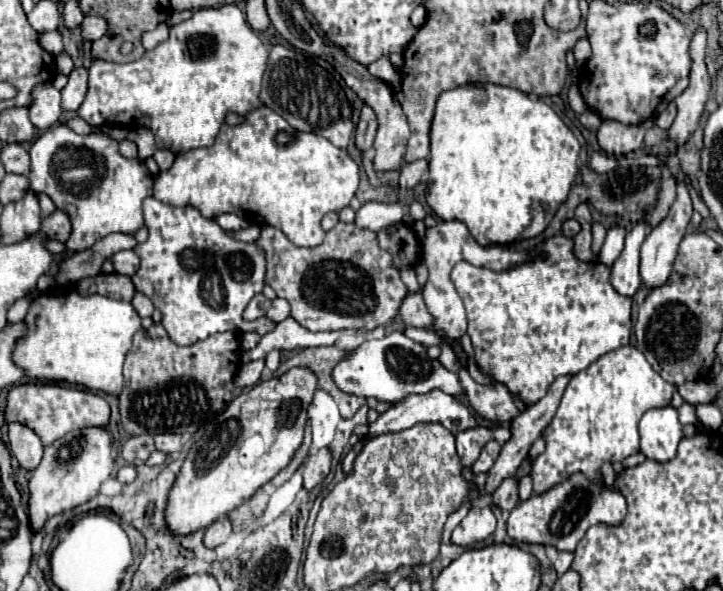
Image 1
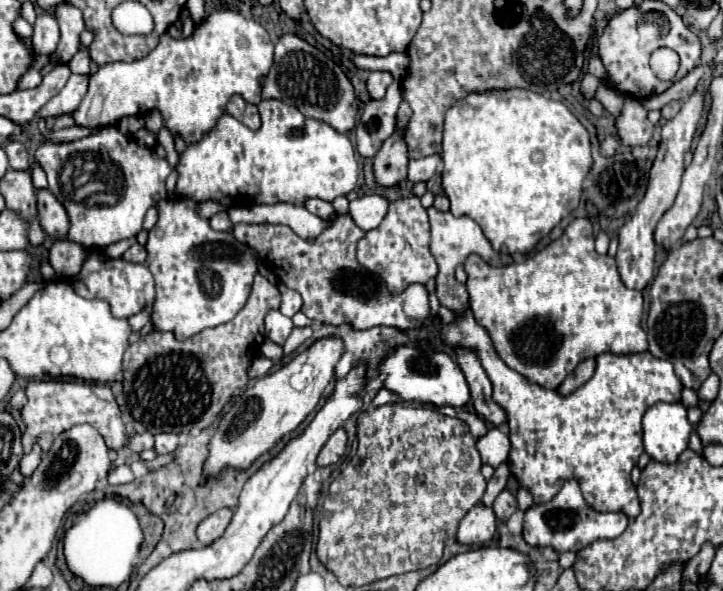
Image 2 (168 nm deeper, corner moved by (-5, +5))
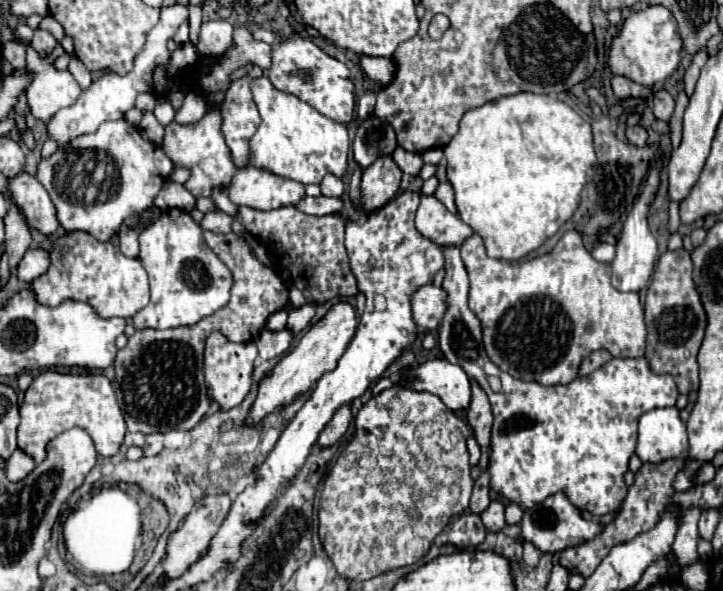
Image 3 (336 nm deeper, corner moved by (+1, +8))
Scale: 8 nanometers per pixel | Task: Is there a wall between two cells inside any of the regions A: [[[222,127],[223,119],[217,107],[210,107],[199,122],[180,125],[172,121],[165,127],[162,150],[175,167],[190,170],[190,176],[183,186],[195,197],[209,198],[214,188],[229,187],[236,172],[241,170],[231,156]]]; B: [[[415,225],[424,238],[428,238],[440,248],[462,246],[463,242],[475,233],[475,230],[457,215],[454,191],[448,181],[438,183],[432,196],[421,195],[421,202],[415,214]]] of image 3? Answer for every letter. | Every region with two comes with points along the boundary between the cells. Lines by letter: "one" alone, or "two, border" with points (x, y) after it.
A: one
B: two, border (432, 195), (450, 211), (456, 213)

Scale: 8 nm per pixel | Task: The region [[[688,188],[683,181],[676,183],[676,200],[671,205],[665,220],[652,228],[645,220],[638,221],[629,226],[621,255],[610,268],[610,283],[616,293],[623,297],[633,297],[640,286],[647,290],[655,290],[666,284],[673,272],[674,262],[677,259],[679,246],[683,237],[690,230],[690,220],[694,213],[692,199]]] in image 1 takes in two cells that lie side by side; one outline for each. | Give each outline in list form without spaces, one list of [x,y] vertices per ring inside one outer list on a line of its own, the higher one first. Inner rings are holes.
[[[683,181],[676,183],[675,202],[671,205],[665,220],[659,226],[656,226],[656,228],[651,229],[651,232],[646,236],[641,246],[639,274],[641,283],[649,291],[661,288],[661,286],[668,282],[669,277],[671,277],[679,246],[685,234],[690,230],[690,220],[694,213],[691,205],[692,199],[689,194],[688,188]]]
[[[645,220],[631,224],[621,255],[610,268],[611,286],[623,297],[633,297],[642,286],[639,274],[640,249],[651,229]]]

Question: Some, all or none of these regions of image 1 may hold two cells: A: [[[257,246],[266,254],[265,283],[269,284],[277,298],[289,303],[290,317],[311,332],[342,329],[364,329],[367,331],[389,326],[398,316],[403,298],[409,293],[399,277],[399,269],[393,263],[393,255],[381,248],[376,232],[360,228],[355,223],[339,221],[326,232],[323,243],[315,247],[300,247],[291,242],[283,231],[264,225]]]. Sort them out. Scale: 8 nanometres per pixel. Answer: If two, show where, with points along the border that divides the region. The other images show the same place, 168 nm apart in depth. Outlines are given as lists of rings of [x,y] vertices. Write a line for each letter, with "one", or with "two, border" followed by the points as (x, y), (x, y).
A: one

